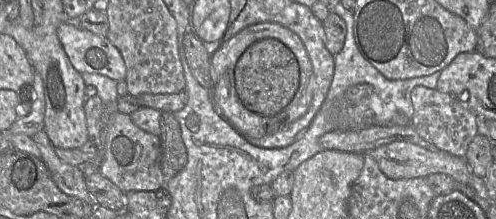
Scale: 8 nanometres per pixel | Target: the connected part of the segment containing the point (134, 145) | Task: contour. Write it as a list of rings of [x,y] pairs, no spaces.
[[[114,113],[110,118],[110,130],[100,171],[123,193],[129,191],[154,191],[163,187],[165,180],[160,167],[160,138],[137,127],[130,115]]]

